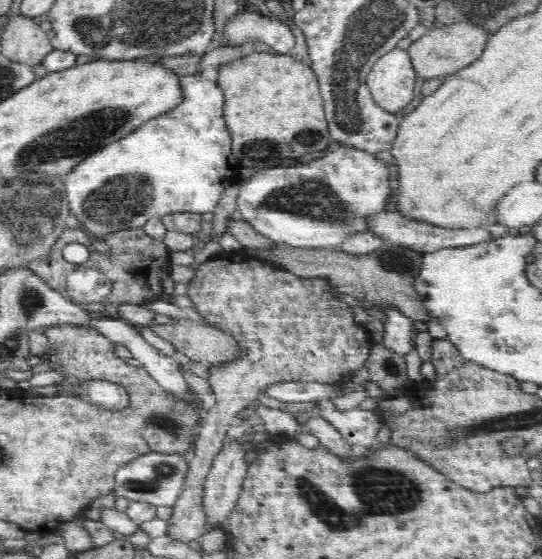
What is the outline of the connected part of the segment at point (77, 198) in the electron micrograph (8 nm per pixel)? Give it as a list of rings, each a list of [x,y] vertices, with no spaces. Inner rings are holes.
[[[200,73],[183,76],[182,86],[183,101],[180,102],[178,106],[157,115],[154,119],[148,120],[132,131],[132,133],[126,135],[126,137],[118,139],[114,143],[110,143],[100,148],[97,152],[90,154],[86,159],[76,164],[74,169],[64,177],[63,182],[66,189],[69,211],[78,219],[79,227],[84,229],[89,235],[95,235],[98,239],[101,239],[104,235],[110,235],[110,233],[116,231],[124,231],[126,228],[143,228],[146,220],[152,219],[152,217],[161,218],[170,213],[190,212],[203,214],[213,212],[220,201],[222,193],[224,193],[228,187],[239,183],[239,169],[232,167],[234,155],[232,155],[232,151],[230,151],[230,135],[228,135],[226,125],[224,125],[224,121],[222,121],[225,104],[223,91],[219,88],[218,83],[206,79],[206,77]]]

